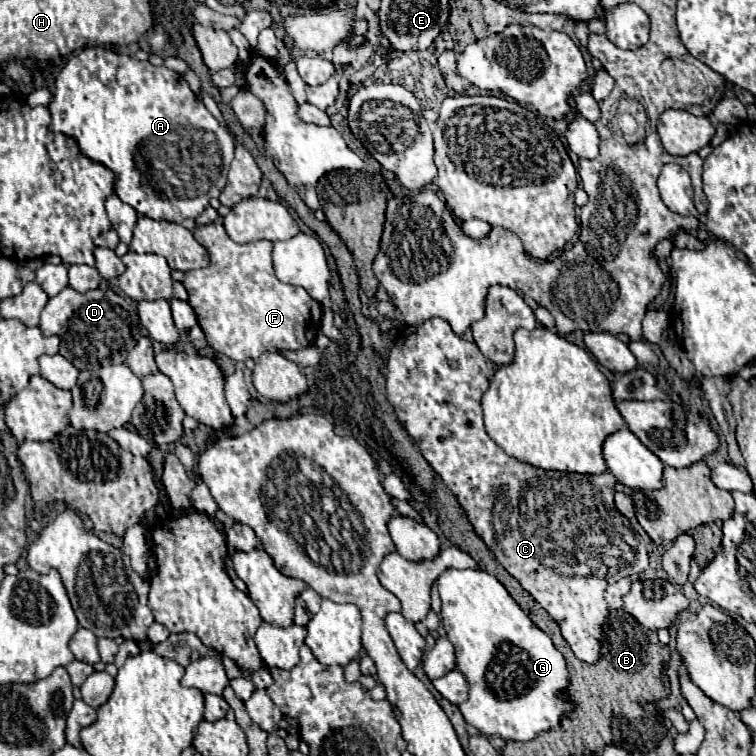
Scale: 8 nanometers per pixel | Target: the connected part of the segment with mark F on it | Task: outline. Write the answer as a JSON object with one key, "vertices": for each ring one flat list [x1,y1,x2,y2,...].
{"vertices":[[212,222,206,226,196,226,194,238,208,250,210,254,210,266,202,270,190,270,186,272,184,286,188,290,188,304,194,308,198,316,198,324,202,326,208,344,232,358,232,360,256,360,262,352,286,352,286,350,302,350,308,348,318,330,322,320,322,306,304,290,296,288,292,284,284,284,276,278,274,266,272,266,272,242,258,240,248,244,236,244,226,234,222,222]]}

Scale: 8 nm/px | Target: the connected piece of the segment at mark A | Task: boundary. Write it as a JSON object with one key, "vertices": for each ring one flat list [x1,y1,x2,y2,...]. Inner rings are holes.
{"vertices":[[84,48,80,54,72,56,68,60,68,64,62,68,62,72,58,74,56,78,56,90,54,90,54,98,50,102,50,114,52,114,52,132,62,132,62,134,68,134,72,138,78,140,82,152,94,160,94,162,100,162,104,166,108,166,110,170,114,170,118,174,118,180,116,180,116,196,130,204,138,214,144,214,152,220,168,220,168,222,176,222,176,224,182,224,182,220,186,218,198,218,208,206,210,206,210,198,218,198,220,192,226,188,226,174,228,174,228,168,230,168,230,162,234,158,234,136,222,128,218,124,218,120,206,110,206,106,202,104,200,98,194,96,194,92,190,90,188,82,168,70,166,66,152,66,150,62,140,62,136,58,130,58,128,54,118,54,114,52,112,48],[164,174,172,174,172,184,166,182,166,176]]}

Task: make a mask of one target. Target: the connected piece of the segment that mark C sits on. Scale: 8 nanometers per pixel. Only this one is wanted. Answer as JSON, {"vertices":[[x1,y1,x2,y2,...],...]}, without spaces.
{"vertices":[[430,318,420,326,404,326,392,346,386,367,387,399,394,406,398,420,416,440,430,466,458,498,484,544,558,622,572,652,580,660,596,664,600,658,602,626,608,618,604,600,606,588,620,578,648,570,648,554,640,534,632,530,628,518,614,506,616,478,610,472,590,476,540,470,506,456,484,430,480,398,490,382,486,358,474,342,456,336,442,318]]}

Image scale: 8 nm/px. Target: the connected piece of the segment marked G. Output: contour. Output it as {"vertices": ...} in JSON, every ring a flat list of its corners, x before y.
{"vertices":[[446,570,438,576,442,600,442,622,450,640,458,648,458,668,468,678,468,700,458,704,464,720,482,736,500,736,504,740,534,740,540,732,554,730,562,718,574,712,574,702,568,696,570,672,564,656,556,650,550,636,542,632,528,614,518,606,510,592,484,570]]}

